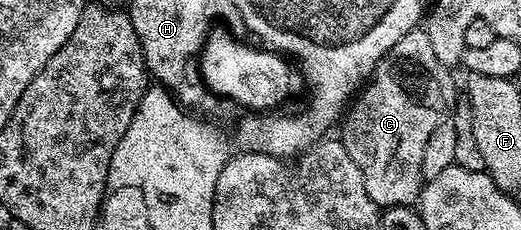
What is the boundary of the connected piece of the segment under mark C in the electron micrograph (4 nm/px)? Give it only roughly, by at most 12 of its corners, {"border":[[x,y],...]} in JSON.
{"border":[[426,30],[385,53],[341,141],[380,209],[418,204],[457,94]]}

